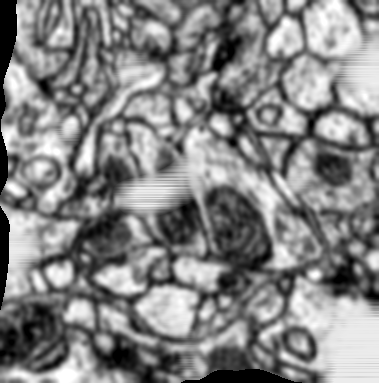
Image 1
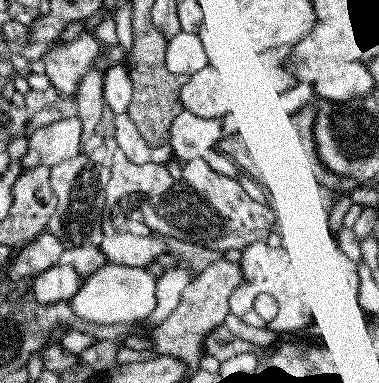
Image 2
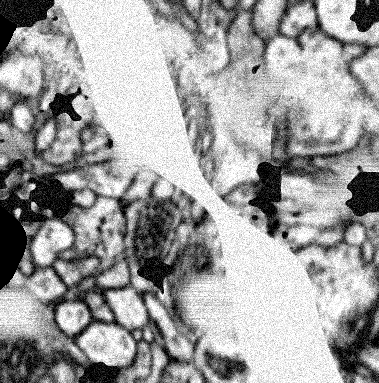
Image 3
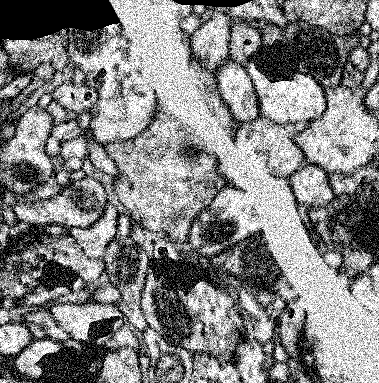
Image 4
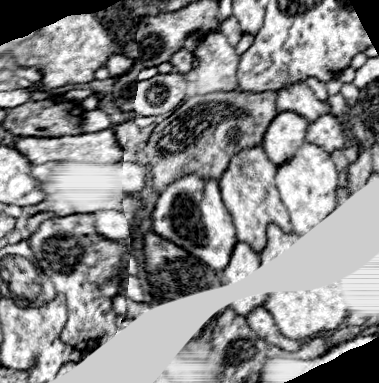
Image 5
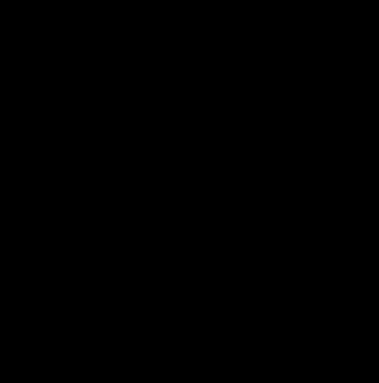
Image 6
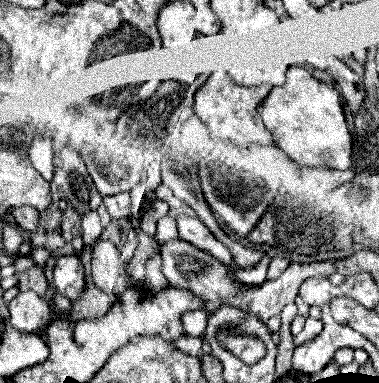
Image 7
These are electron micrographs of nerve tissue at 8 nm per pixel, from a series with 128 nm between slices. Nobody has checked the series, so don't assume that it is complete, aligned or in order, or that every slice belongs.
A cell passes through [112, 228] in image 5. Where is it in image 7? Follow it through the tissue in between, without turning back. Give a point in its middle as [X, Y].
[192, 230]

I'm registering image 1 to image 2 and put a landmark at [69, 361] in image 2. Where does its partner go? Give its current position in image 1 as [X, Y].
[98, 358]

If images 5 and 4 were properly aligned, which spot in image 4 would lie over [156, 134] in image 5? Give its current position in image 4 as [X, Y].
[137, 229]

